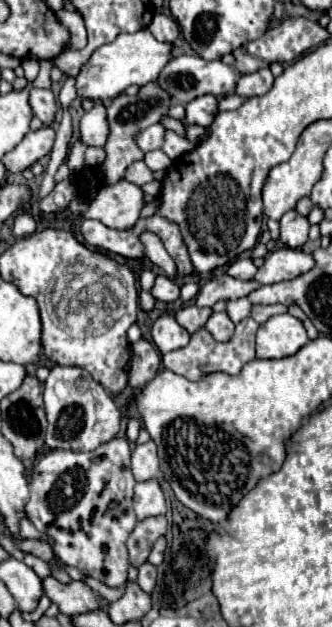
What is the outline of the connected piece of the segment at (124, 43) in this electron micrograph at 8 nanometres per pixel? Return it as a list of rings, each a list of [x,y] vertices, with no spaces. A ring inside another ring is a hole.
[[[149,29],[137,31],[133,35],[117,35],[115,41],[95,49],[89,61],[81,67],[79,75],[75,77],[77,95],[83,99],[107,101],[121,95],[129,85],[143,85],[155,81],[163,67],[171,61],[171,51],[173,47],[169,43],[159,43],[149,33]]]

